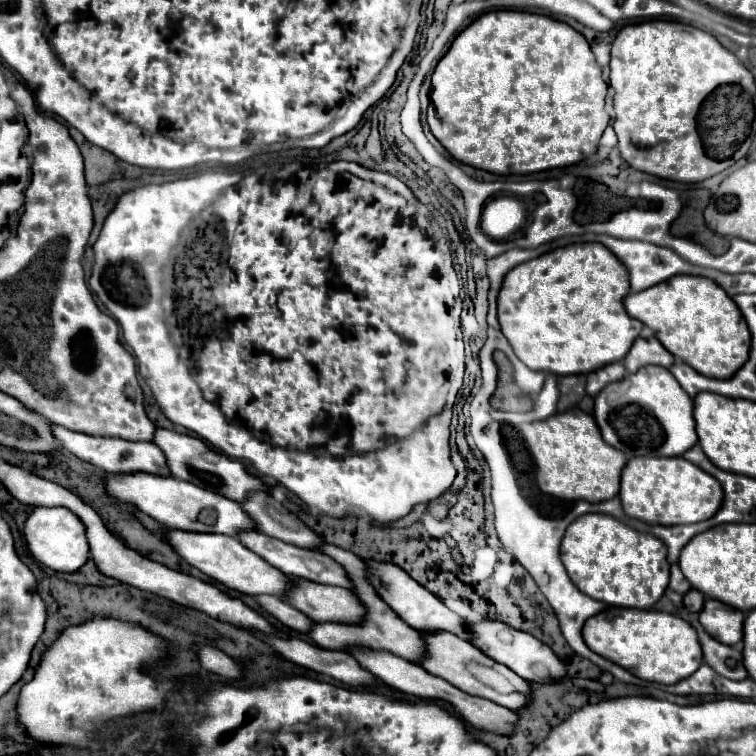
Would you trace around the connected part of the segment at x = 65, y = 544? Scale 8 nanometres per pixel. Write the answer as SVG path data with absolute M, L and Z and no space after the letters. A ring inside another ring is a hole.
M34 508L24 522L24 540L40 564L54 572L76 572L88 560L88 544L80 520L66 508Z

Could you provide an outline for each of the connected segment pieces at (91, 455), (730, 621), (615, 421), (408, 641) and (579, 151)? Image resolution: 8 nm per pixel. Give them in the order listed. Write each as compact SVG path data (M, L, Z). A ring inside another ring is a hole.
M52 424L50 426L52 436L60 444L62 450L74 454L76 458L102 468L104 472L116 474L116 472L148 472L148 474L158 474L158 476L168 476L166 472L166 460L162 456L162 450L154 446L152 442L130 442L130 440L118 440L118 438L102 438L102 436L90 436L90 434L80 434L66 430L62 426Z
M712 598L704 602L704 608L700 612L702 628L712 638L728 646L736 646L742 642L742 622L744 622L744 614L740 610L734 610L722 604L720 600L712 600Z
M644 366L636 374L608 384L594 400L594 420L602 438L622 450L628 458L634 456L682 456L686 448L698 442L694 436L694 402L678 388L678 382L662 366Z
M322 544L316 548L316 552L330 556L334 562L338 562L344 570L348 580L352 582L352 592L356 594L356 598L362 602L364 606L364 616L358 622L352 624L342 624L342 622L312 622L312 626L308 628L308 636L310 640L314 640L318 646L322 648L334 648L334 650L346 650L346 644L370 644L370 648L382 648L382 650L390 650L396 656L402 656L404 660L410 662L418 662L422 656L422 634L414 628L410 628L406 622L402 622L388 604L384 604L380 600L380 596L374 592L374 588L366 582L366 568L364 568L364 560L354 556L352 552L346 552L338 546L332 544Z
M492 10L476 18L468 28L464 28L456 40L452 42L450 50L442 56L438 62L434 74L432 74L432 90L430 90L430 106L428 106L428 126L436 140L454 156L458 162L500 174L500 176L510 176L510 174L532 174L532 172L542 172L542 170L552 170L552 168L566 168L572 166L588 156L592 156L598 150L600 136L604 128L610 124L610 116L604 112L604 100L606 100L606 90L608 84L602 80L600 66L594 60L594 54L590 50L590 44L586 38L576 32L572 26L552 20L548 16L540 14L530 14L530 12L518 12L518 10Z

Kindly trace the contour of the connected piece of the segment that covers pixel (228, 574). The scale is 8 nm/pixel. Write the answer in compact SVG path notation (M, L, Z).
M166 530L168 544L174 548L174 552L186 560L190 566L198 568L206 576L214 578L216 582L238 590L242 594L276 594L282 596L286 588L290 586L290 578L270 566L266 560L244 548L234 536L222 536L222 534L204 534L204 532L186 532L186 530Z

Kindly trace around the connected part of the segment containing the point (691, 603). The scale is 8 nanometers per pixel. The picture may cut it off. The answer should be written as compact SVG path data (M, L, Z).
M690 590L684 594L684 606L688 612L700 612L702 602L704 602L704 594L698 590Z

